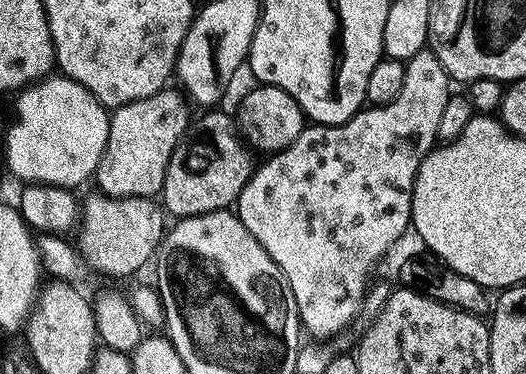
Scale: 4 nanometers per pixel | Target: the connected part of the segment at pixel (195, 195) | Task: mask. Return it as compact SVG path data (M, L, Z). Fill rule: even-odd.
M218 110L203 111L206 113L191 123L176 150L172 150L172 158L168 158L160 204L169 215L171 212L171 217L203 216L229 209L254 172L256 160L250 157L251 149L240 139L235 117L214 111Z

